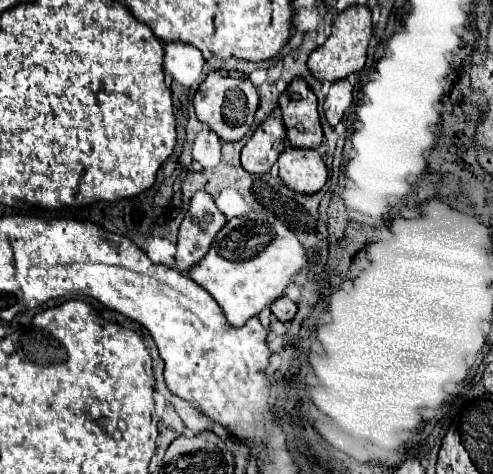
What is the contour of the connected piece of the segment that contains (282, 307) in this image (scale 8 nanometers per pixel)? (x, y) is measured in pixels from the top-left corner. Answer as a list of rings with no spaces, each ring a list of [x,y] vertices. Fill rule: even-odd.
[[[282,296],[272,304],[272,314],[280,320],[280,322],[290,322],[298,312],[298,304],[292,302],[290,298]]]

